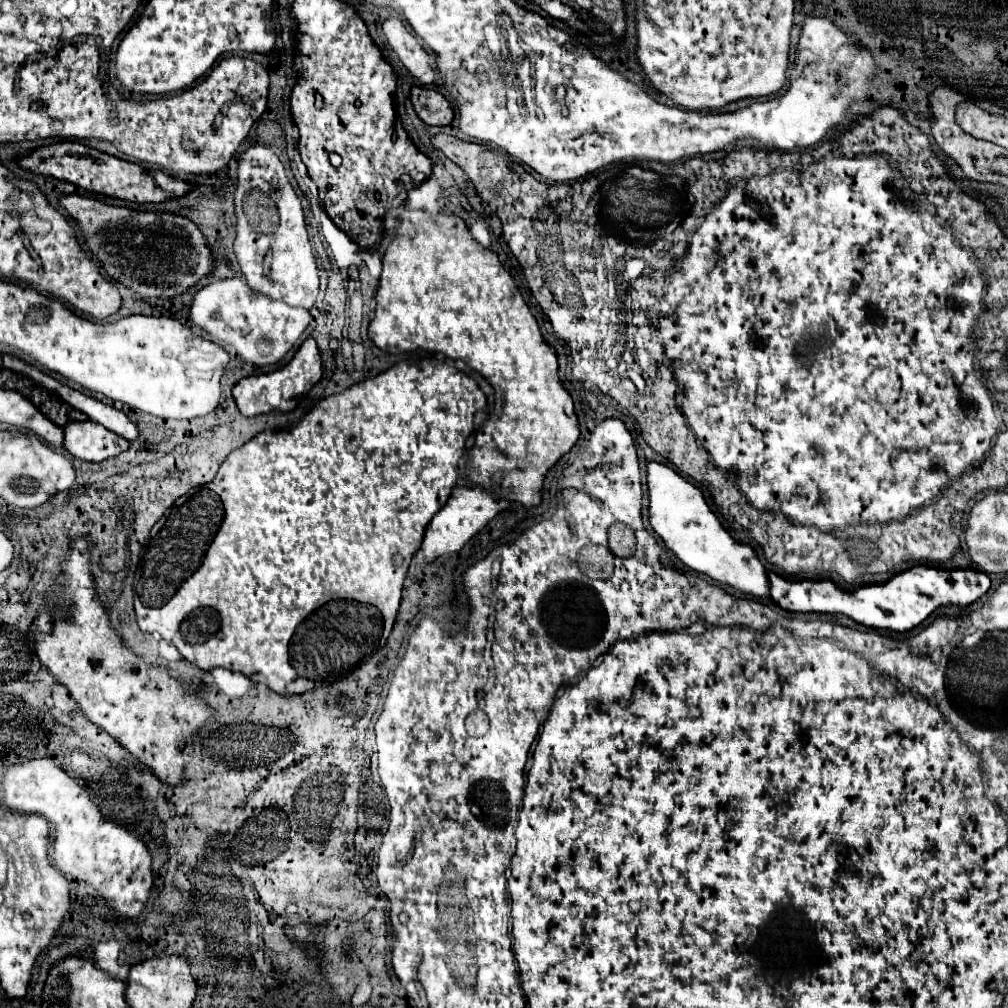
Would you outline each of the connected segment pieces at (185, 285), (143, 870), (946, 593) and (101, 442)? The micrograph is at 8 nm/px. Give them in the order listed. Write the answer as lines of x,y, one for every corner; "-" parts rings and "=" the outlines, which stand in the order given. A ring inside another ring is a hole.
82,195
62,197
60,203
70,213
70,217
78,221
90,251
94,255
98,251
108,275
114,281
134,289
142,297
174,297
186,293
214,269
214,259
206,237
186,217
174,213
158,215
150,211
144,213
126,207
114,207
-
90,223
92,227
88,227
=
36,758
10,765
4,773
2,801
12,811
38,813
48,819
48,861
59,873
64,873
62,875
69,884
84,881
84,889
98,891
97,896
106,901
118,919
136,919
144,911
150,887
154,885
152,855
144,841
108,821
90,795
56,767
52,758
=
912,567
896,573
886,583
864,585
854,591
840,589
834,581
788,581
768,571
768,583
772,589
772,601
786,611
794,613
842,613
874,629
910,631
920,625
930,613
946,605
970,605
990,589
986,573
976,569
936,569
936,567
=
84,421
64,427
64,447
78,459
100,463
126,451
130,443
124,437
108,431
100,423

